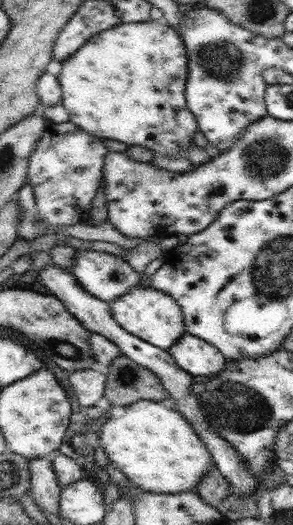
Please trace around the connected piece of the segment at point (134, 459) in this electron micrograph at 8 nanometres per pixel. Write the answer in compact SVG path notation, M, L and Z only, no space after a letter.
M152 400L126 406L124 415L103 423L101 444L109 461L142 490L172 494L194 491L214 461L187 418L179 410L167 407L171 407L167 402Z

